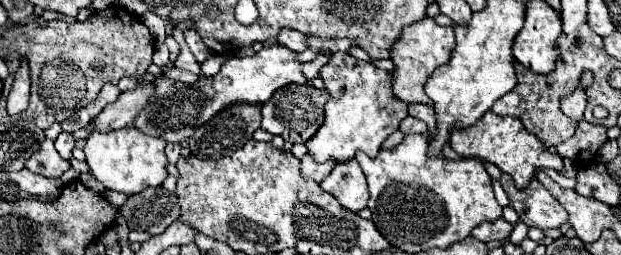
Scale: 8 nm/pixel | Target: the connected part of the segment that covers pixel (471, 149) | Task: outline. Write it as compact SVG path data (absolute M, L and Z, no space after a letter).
M487 111L475 125L461 131L453 131L451 147L461 157L475 157L497 165L503 173L513 177L517 189L527 187L537 169L553 169L559 173L563 171L563 159L559 155L551 155L547 147L531 133L527 133L515 117L499 117L491 111Z

